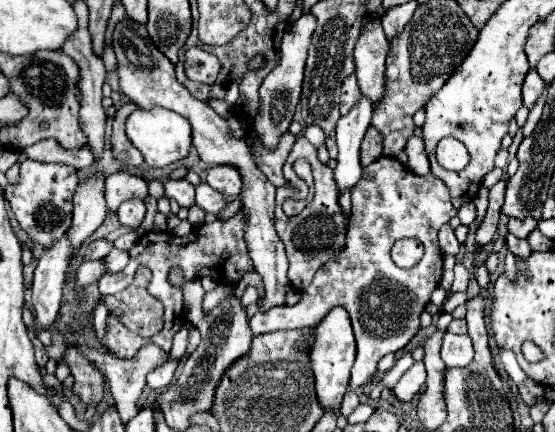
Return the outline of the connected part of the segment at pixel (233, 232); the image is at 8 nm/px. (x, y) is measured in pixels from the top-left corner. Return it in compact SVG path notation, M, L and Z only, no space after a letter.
M241 210L235 216L227 218L227 220L217 218L211 224L201 224L199 230L193 230L191 234L187 234L183 238L179 238L179 236L175 236L171 232L155 232L155 230L151 230L151 232L141 236L141 240L129 250L129 254L131 254L131 260L121 272L107 274L107 276L103 276L99 280L99 292L101 294L115 294L115 292L125 290L133 282L139 264L145 264L153 272L153 278L149 282L149 294L155 296L157 300L161 300L163 306L165 306L163 330L157 332L151 338L151 342L159 344L165 352L169 352L173 334L185 322L181 286L175 286L169 280L169 272L173 268L179 268L185 280L211 276L211 280L215 280L217 284L239 284L245 274L255 272L251 256L249 256L249 250L247 250L247 242L245 242L245 214Z

